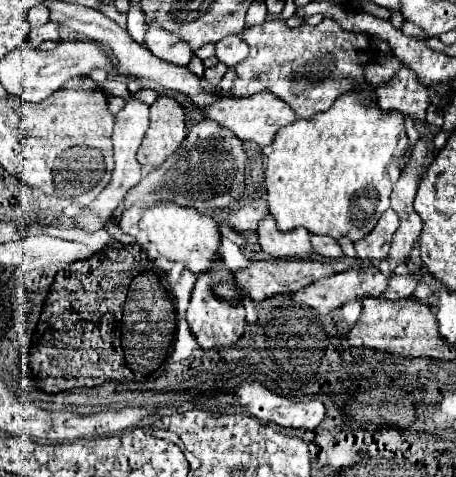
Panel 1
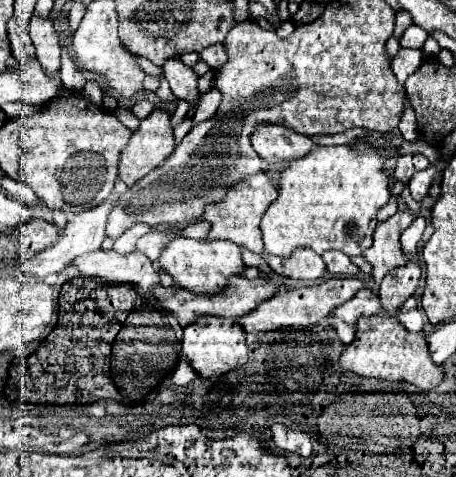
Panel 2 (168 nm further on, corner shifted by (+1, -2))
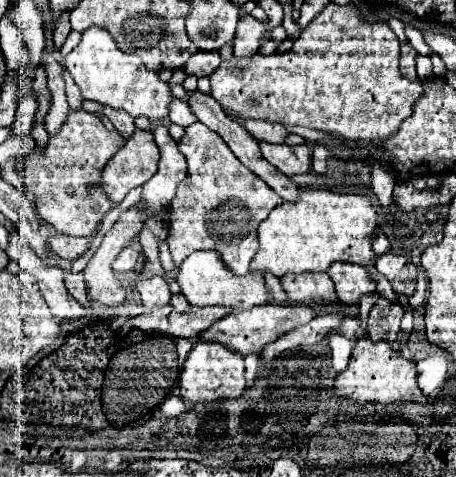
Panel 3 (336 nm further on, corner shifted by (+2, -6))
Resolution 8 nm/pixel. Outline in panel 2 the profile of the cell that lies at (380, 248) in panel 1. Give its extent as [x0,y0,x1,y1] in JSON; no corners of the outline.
[364,210,414,292]

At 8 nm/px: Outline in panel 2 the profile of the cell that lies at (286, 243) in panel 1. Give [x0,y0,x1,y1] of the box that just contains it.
[264,248,326,280]

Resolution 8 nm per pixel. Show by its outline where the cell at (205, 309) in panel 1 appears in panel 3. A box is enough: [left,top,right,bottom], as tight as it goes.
[179,338,245,404]

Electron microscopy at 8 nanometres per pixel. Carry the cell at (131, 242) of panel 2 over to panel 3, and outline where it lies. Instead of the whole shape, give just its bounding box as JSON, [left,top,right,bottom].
[113,246,139,272]

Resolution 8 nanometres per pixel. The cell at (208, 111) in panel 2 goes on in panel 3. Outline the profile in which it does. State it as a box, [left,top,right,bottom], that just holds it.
[167,121,283,274]

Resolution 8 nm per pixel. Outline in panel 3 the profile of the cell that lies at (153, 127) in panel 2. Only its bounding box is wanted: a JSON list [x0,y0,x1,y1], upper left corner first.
[105,130,159,204]

